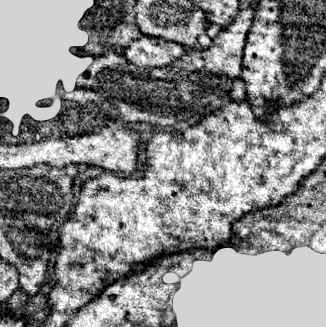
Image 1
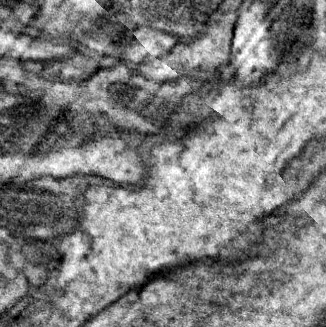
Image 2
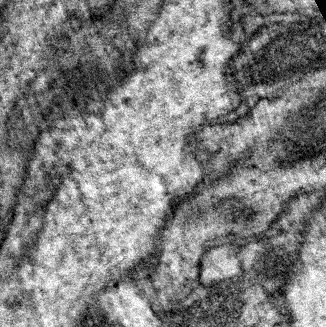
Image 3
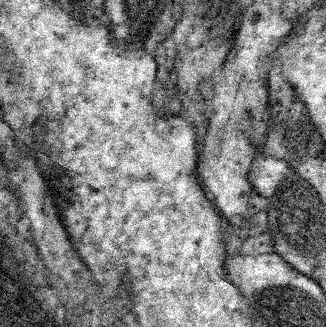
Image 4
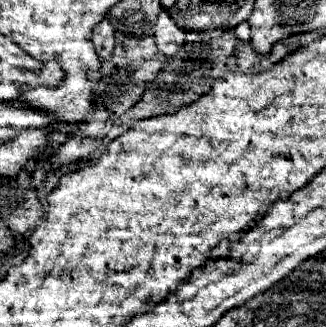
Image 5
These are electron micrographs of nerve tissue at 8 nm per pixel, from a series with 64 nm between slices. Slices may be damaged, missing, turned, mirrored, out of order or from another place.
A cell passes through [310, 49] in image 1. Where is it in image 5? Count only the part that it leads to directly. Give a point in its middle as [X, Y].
[291, 1]

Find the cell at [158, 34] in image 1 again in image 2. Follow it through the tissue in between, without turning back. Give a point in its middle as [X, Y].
[174, 8]

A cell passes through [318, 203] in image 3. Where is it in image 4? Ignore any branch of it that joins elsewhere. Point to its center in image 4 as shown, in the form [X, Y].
[280, 96]

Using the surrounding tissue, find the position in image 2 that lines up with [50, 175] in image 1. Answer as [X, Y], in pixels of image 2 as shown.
[61, 188]

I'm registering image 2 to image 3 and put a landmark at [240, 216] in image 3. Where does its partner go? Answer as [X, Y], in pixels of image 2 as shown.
[129, 88]

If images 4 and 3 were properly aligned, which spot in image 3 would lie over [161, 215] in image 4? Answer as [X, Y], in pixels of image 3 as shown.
[125, 207]

